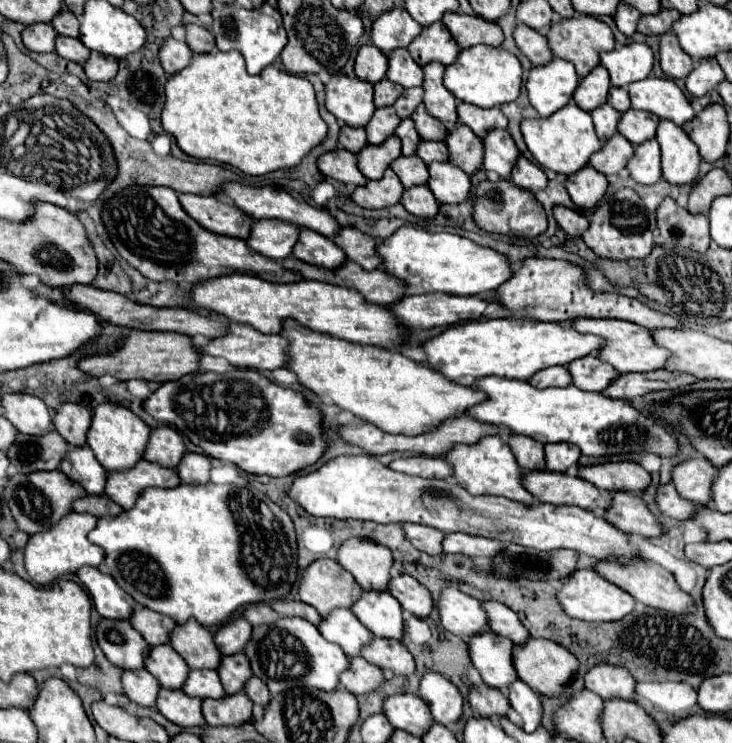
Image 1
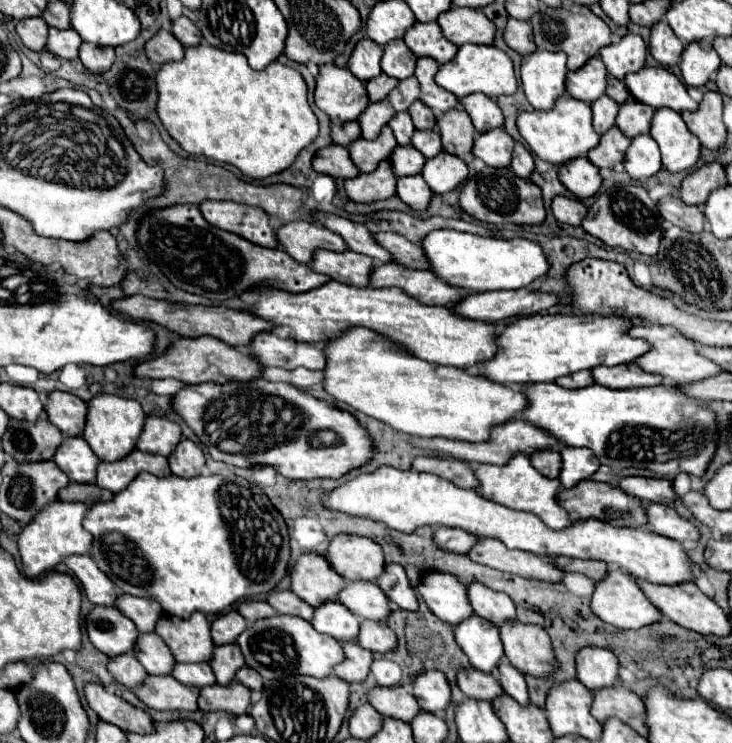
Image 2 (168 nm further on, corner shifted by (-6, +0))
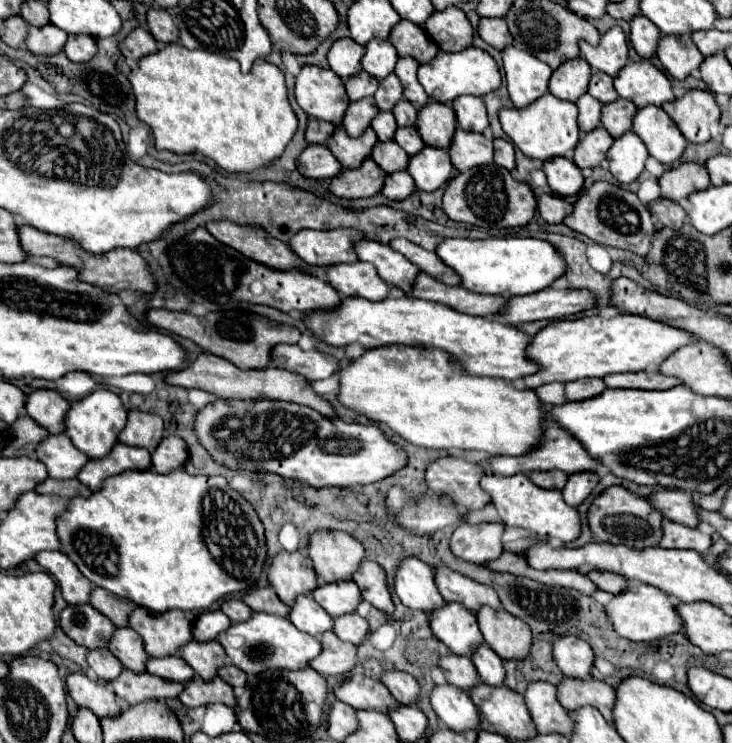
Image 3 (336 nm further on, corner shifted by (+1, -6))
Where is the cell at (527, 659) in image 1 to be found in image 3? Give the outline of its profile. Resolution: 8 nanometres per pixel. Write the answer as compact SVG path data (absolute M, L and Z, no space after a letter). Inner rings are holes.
M480 608L476 612L484 642L502 660L522 660L530 652L532 632L528 624L504 610Z

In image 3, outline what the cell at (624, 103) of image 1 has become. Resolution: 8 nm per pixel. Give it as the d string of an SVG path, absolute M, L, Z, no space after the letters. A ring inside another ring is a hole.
M592 72L590 84L588 84L588 94L594 96L596 100L600 100L602 104L614 102L618 98L618 94L612 86L612 76L608 76L606 72Z

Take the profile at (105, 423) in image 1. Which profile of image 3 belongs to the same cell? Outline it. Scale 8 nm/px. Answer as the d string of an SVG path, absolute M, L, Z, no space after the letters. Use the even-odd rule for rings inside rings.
M96 390L84 398L80 398L78 402L70 404L68 416L66 416L66 434L70 436L72 444L84 452L88 458L102 458L110 452L110 448L118 442L118 434L120 430L126 426L126 408L122 404L122 400L110 392L110 390Z

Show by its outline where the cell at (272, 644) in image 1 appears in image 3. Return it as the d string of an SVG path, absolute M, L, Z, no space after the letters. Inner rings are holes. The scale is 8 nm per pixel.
M252 612L252 616L246 622L232 624L228 630L224 630L218 636L218 642L224 646L228 654L228 662L244 670L246 674L260 674L268 668L280 668L280 670L302 670L308 666L312 658L316 658L322 652L320 642L300 632L296 626L290 624L288 618L266 614L266 612Z

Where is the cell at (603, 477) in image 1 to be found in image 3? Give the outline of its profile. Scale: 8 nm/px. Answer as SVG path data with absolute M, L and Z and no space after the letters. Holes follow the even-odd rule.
M662 490L658 494L652 494L650 502L660 508L660 512L678 524L684 526L692 526L698 528L700 518L696 518L696 504L692 500L690 492L682 492L682 490Z

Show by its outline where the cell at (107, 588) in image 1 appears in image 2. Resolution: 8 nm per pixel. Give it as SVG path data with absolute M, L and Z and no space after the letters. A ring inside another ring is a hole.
M73 556L67 558L65 564L81 582L87 598L97 606L113 606L115 604L115 584L103 574L91 556Z

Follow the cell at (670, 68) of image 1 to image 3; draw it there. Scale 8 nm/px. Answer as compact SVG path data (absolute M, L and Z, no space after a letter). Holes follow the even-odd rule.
M636 14L630 20L630 42L642 58L654 56L658 40L660 40L660 32L656 32L656 28L652 28L652 24L644 20L644 16Z

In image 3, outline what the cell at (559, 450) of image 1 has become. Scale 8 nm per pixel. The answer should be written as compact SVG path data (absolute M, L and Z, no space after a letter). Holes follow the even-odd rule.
M578 472L578 474L570 474L568 476L568 484L564 486L562 494L564 494L564 500L570 504L570 506L580 506L590 494L592 490L596 488L598 484L598 474L594 472Z

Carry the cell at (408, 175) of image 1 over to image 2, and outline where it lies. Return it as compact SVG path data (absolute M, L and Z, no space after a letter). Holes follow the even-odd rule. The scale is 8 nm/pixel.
M397 146L395 152L391 154L391 164L393 164L393 172L395 176L415 176L423 172L423 154L419 154L419 150L415 150L413 146Z

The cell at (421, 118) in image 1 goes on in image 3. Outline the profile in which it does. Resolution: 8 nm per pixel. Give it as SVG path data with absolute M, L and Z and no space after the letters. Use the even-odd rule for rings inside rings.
M402 98L400 104L396 104L396 108L392 110L392 114L394 114L398 126L414 126L414 124L416 124L418 110L416 110L408 100Z

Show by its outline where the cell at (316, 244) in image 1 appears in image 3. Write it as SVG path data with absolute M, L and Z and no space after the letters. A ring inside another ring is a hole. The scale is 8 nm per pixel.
M368 262L338 264L326 268L328 282L338 290L340 296L360 296L366 300L384 300L390 296L390 286L380 280L376 268Z

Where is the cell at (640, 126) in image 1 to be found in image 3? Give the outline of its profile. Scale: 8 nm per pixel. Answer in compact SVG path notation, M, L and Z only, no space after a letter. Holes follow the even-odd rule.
M618 98L616 102L602 106L600 122L610 132L612 138L618 138L632 128L632 118L634 118L636 110L638 108L632 102L624 100L624 98Z

